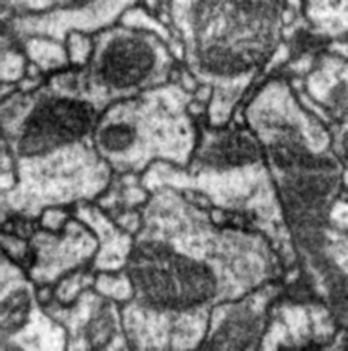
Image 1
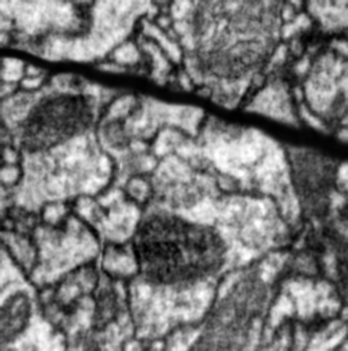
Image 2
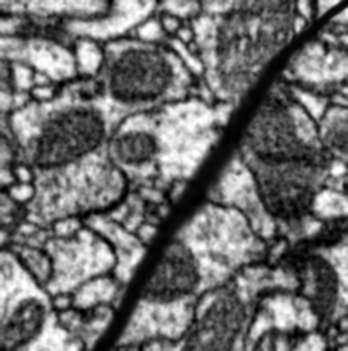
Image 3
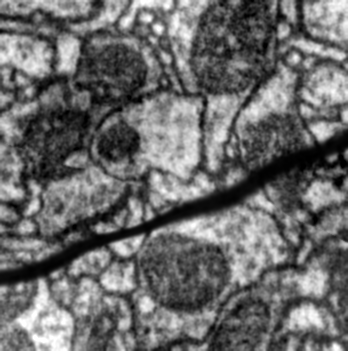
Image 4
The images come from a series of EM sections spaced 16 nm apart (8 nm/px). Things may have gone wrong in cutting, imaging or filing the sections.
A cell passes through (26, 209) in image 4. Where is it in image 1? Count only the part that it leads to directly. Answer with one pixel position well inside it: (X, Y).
(3, 180)

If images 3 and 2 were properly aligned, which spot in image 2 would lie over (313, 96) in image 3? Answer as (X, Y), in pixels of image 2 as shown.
(320, 119)

